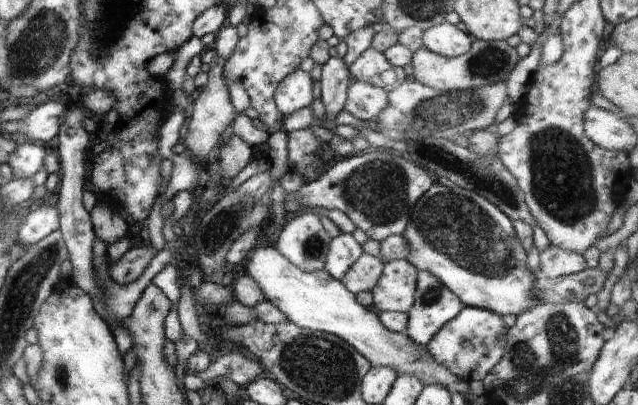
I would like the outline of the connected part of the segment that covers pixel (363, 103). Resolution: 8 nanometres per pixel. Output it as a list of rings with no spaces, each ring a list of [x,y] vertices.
[[[353,80],[348,89],[345,107],[353,117],[365,122],[375,120],[389,107],[389,96],[383,88]]]

